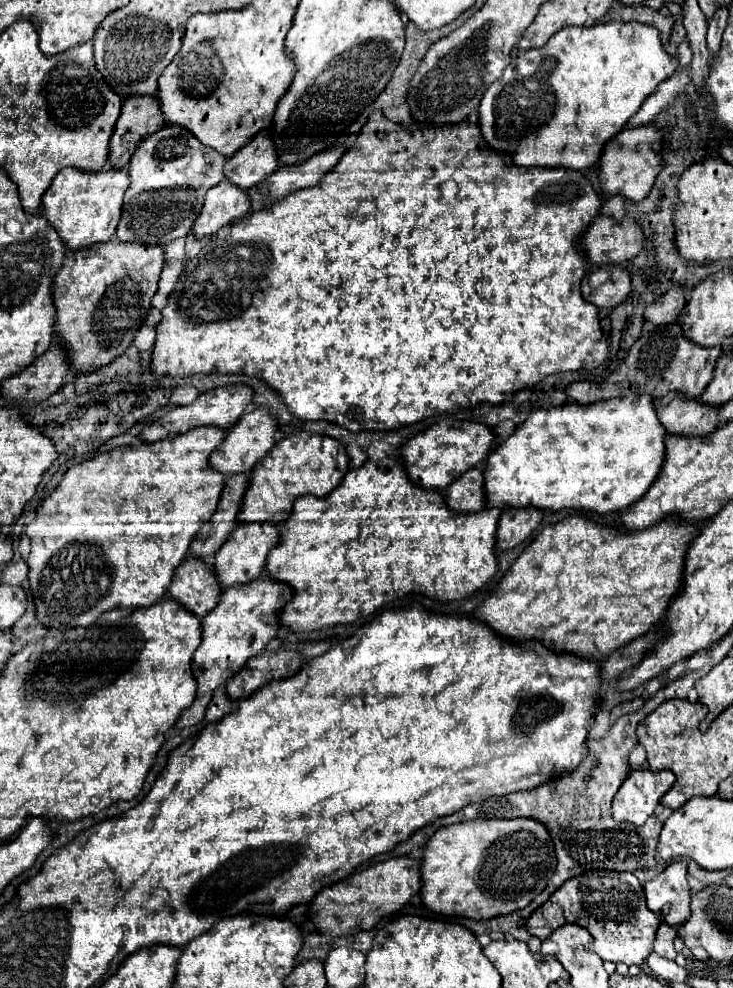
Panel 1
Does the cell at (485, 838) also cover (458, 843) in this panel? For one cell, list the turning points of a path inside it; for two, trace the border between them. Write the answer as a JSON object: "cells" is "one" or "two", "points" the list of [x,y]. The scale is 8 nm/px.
{"cells":"one","points":[[473,845]]}

